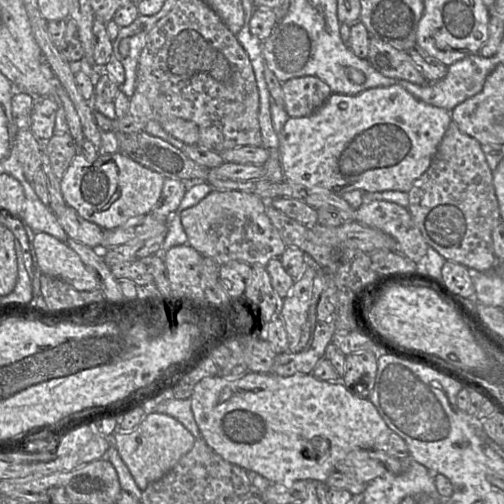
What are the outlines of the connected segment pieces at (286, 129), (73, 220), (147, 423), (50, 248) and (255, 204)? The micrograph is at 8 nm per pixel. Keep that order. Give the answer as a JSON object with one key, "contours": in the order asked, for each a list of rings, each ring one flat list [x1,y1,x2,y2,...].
{"contours":[[[396,85,368,89,355,96,331,94,329,98,310,115,289,118,285,123,281,133,279,134,278,140,278,153,281,168,286,180,307,187,324,188,338,195,342,195,353,190,363,190,367,192,394,190,408,193,414,182,429,168,431,161,443,139,443,136,451,123,451,120,450,111,418,100,408,91]],[[66,203,58,220,69,238,90,248,100,249,107,229,84,219]],[[159,412,147,414,132,432,116,432,111,437,111,445,116,448,120,458,129,469,138,487,143,491,151,483,161,479,194,446,195,436,177,419]],[[35,233,32,250,43,274,61,279,79,291,98,289,98,279,64,242,47,233]],[[214,190,196,205,180,212,180,221,187,236,186,245,193,247,203,256,213,259,219,265,237,261,251,266,265,267,269,260,279,258,287,248,266,215,266,205,267,201,255,194]]]}

